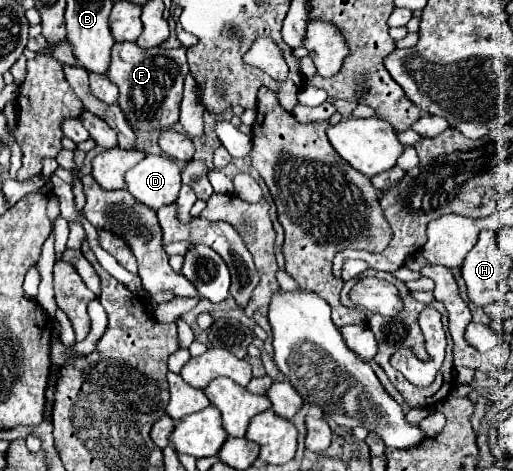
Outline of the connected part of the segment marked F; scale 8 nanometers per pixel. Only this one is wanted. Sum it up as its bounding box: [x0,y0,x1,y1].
[108,16,198,132]

